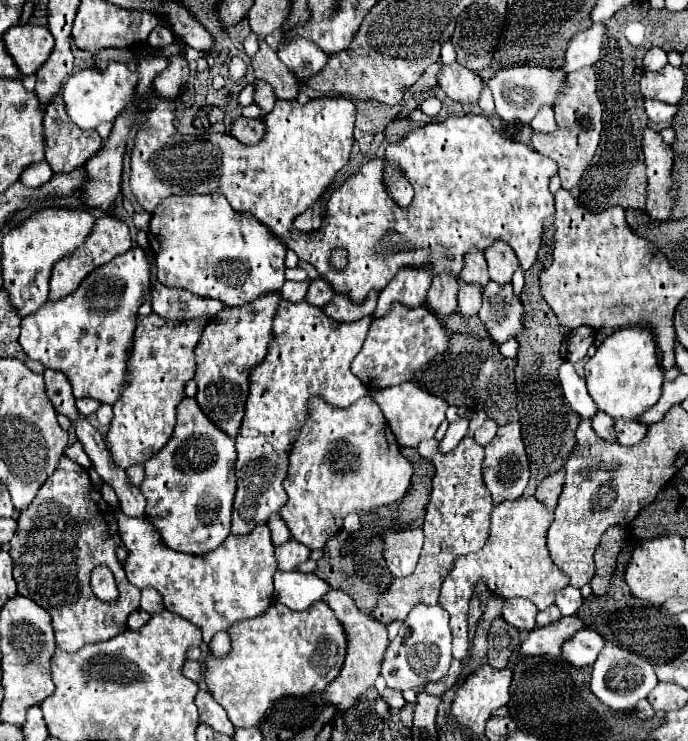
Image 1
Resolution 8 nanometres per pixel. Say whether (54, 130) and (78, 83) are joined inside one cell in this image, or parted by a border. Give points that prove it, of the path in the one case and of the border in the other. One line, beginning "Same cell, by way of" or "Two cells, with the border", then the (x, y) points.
Two cells, with the border (61, 92), (66, 106), (67, 114), (71, 117), (71, 120), (80, 129), (96, 129)

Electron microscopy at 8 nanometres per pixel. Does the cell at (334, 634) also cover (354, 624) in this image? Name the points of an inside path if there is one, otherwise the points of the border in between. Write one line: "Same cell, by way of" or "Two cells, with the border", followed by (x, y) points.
Two cells, with the border (322, 599), (341, 621), (342, 627), (346, 630), (348, 640), (348, 650), (343, 669), (339, 677), (327, 686), (323, 694)

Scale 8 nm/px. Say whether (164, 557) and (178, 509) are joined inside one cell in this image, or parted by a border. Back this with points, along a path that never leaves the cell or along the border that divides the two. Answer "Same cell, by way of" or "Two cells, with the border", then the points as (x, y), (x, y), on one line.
Two cells, with the border (144, 517), (147, 517), (153, 523), (153, 526), (159, 531), (162, 541), (171, 550), (175, 550), (175, 552), (202, 556), (216, 550), (227, 538)

